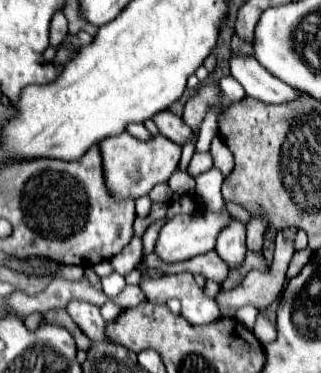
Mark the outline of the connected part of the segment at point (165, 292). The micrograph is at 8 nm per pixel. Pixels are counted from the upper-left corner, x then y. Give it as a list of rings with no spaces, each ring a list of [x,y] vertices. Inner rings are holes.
[[[178,273],[172,277],[144,279],[140,283],[148,301],[166,305],[168,299],[178,299],[182,303],[182,317],[192,325],[206,325],[220,319],[220,311],[214,299],[204,297],[202,289],[196,285],[192,273]]]

